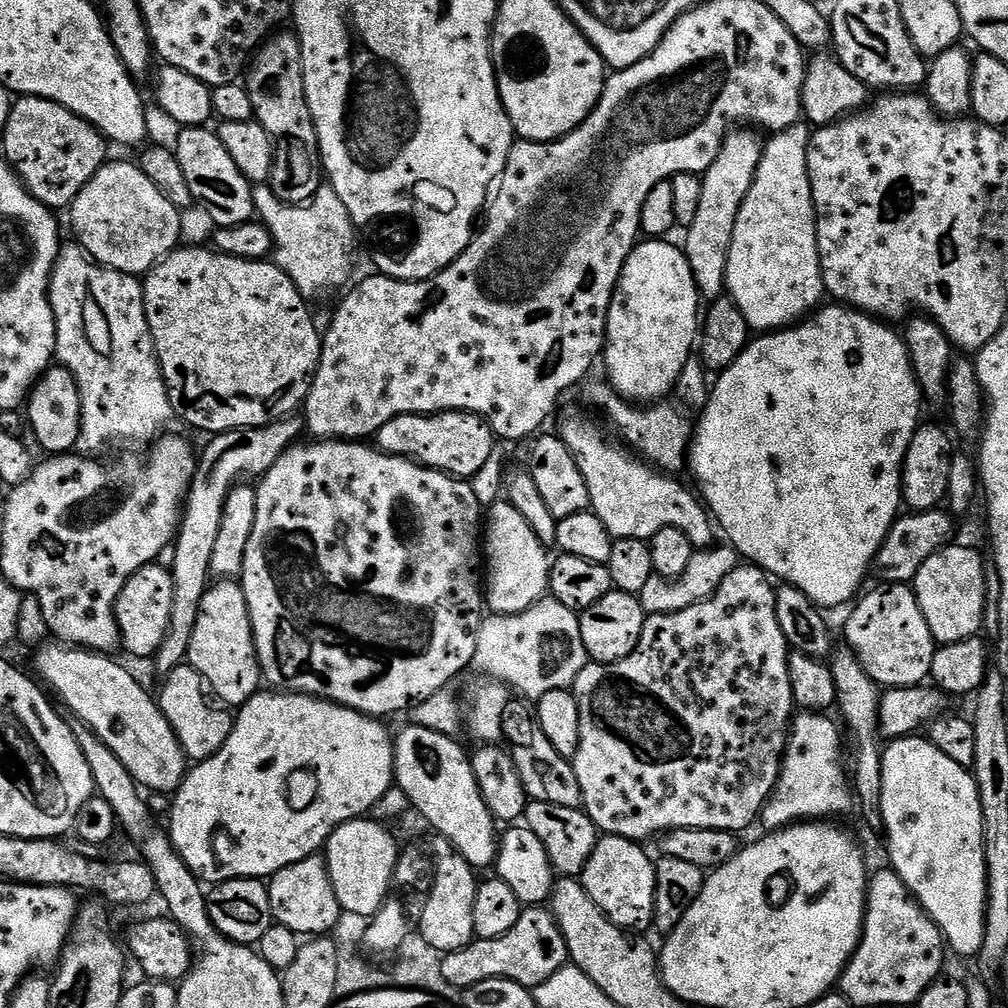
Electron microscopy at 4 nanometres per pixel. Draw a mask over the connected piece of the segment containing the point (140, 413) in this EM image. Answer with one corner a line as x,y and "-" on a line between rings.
65,243
56,255
56,265
48,281
48,304
56,321
55,359
71,370
80,391
80,437
76,440
75,451
96,454
103,444
116,439
147,445
167,429
164,427
174,420
174,413
164,376
156,362
152,332
148,329
144,285
137,277
97,264
79,243
71,243

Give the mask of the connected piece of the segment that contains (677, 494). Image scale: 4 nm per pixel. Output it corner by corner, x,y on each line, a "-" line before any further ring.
580,412
566,413
560,420
558,435
572,451
578,470
582,470
582,478
586,478
590,511
613,538
649,541
660,528
677,528
690,538
693,549
703,550
715,541
712,539
718,536
718,532
714,521
693,489
692,493
676,478
634,458
627,447
619,443
607,444
603,430
590,417

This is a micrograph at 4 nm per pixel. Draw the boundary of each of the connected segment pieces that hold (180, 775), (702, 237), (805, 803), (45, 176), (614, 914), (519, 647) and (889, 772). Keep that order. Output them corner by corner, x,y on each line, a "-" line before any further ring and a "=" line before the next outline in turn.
51,643
37,654
35,675
60,695
75,719
88,725
99,740
118,754
137,784
153,792
175,793
186,775
186,757
153,693
151,696
122,665
115,664
111,655
=
732,130
725,135
718,158
714,158
714,162
702,174
700,181
702,199
698,201
698,211
694,217
694,222
690,222
690,226
683,233
684,244
682,243
682,251
690,262
690,270
694,274
697,290
700,291
701,297
708,302
719,300
721,296
725,295
728,283
726,266
730,254
730,242
734,238
734,222
738,218
738,210
746,198
748,188
752,185
752,176
756,172
756,163
760,161
762,140
755,136
755,134
757,135
755,131
752,131
753,133
744,131
752,130
=
804,710
799,713
793,719
790,725
790,735
788,737
788,746
784,749
784,763
780,765
780,777
776,779
776,788
773,790
772,795
769,796
767,802
764,804
764,809
760,811
758,820
762,825
765,824
765,829
775,830
778,828
786,828
790,824
797,822
820,822
825,818
840,818
836,816
844,816
848,811
853,811
854,808
854,791
853,785
850,783
849,773
846,771
844,773
844,764
840,761
840,732
836,729
836,724
832,720
827,720
829,717
827,715
814,712
811,710
=
20,96
11,105
2,141
3,159
11,164
20,183
34,199
53,210
67,209
109,159
109,145
93,124
41,96
=
601,835
578,879
586,894
603,910
612,924
625,930
653,927
656,897
656,865
653,857
643,852
641,845
621,836
=
545,598
514,614
488,614
480,623
473,667
514,689
521,697
539,698
550,690
571,689
586,663
584,645
568,644
570,613
562,602
=
920,734
902,736
883,749
881,758
881,816
888,838
892,871
906,882
917,904
939,926
947,947
960,956
975,957
984,941
984,912
988,908
988,875
984,857
982,802
978,798
976,777
958,762
946,758
938,746

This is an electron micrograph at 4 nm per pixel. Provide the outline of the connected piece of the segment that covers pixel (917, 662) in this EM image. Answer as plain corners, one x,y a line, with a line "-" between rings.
885,583
880,587
884,588
865,591
855,601
856,609
849,614
844,628
847,647
875,685
885,689
923,685
932,675
938,645
930,634
930,626
926,626
926,618
922,618
915,591
908,584

